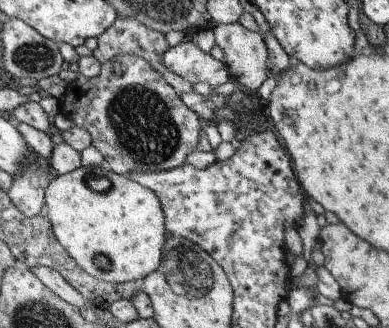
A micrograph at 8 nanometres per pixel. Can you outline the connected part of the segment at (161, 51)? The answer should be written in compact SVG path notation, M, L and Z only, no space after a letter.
M117 16L114 23L111 23L110 27L107 27L106 31L103 31L102 35L97 37L97 42L98 46L93 51L93 56L101 64L106 63L109 59L120 54L136 54L138 57L141 57L150 63L156 71L163 74L163 78L179 93L180 96L193 91L193 84L183 77L176 75L163 64L163 55L168 51L168 48L170 48L166 42L166 38L164 38L164 34L151 27L145 26L135 17Z

